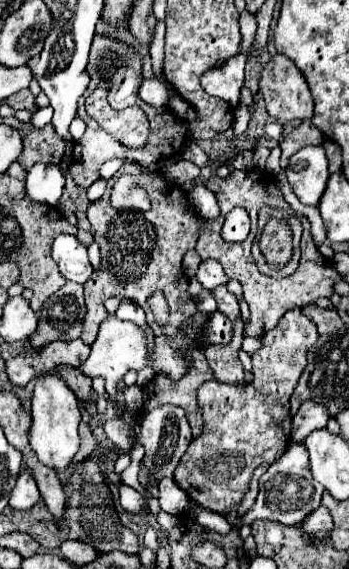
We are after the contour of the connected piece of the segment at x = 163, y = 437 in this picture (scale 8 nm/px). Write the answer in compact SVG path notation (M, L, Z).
M161 405L161 407L151 409L147 415L143 415L139 425L135 427L135 437L145 447L143 461L149 467L155 481L161 481L163 477L173 477L173 471L175 471L181 455L187 451L187 447L193 439L187 415L177 405Z

